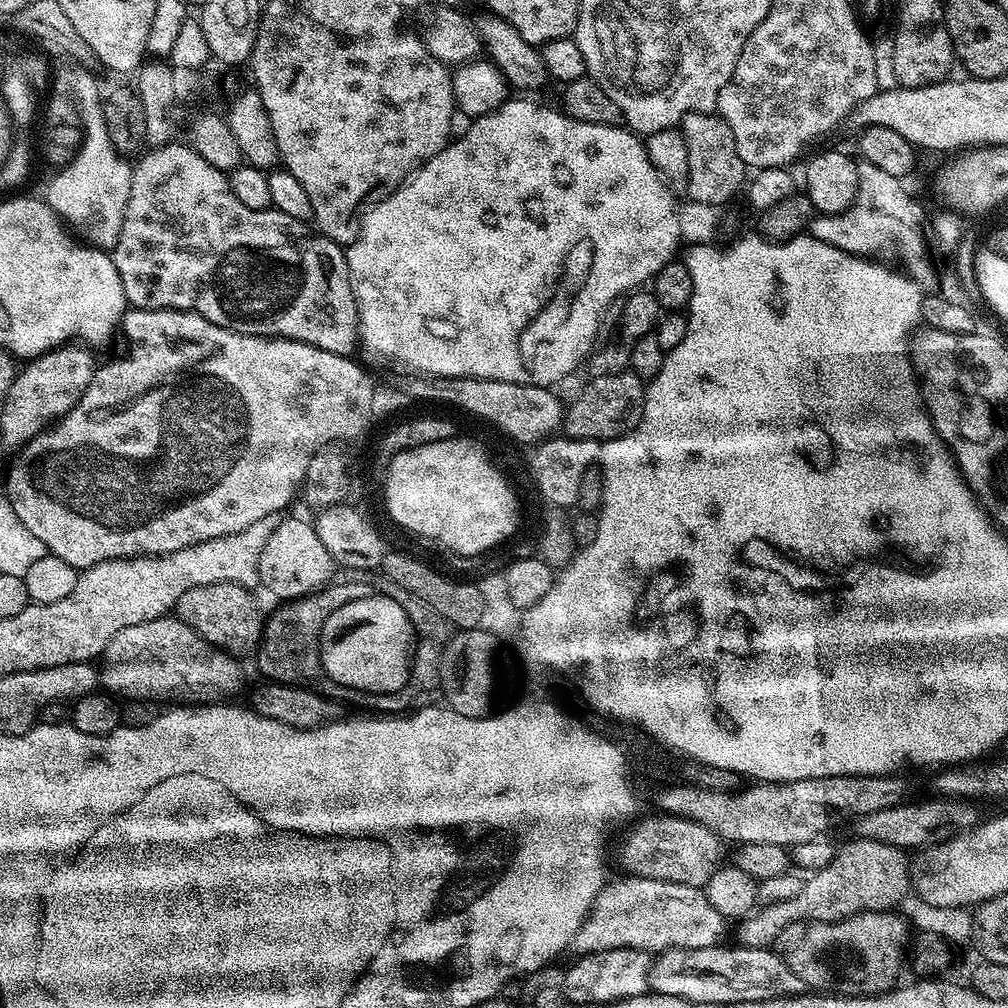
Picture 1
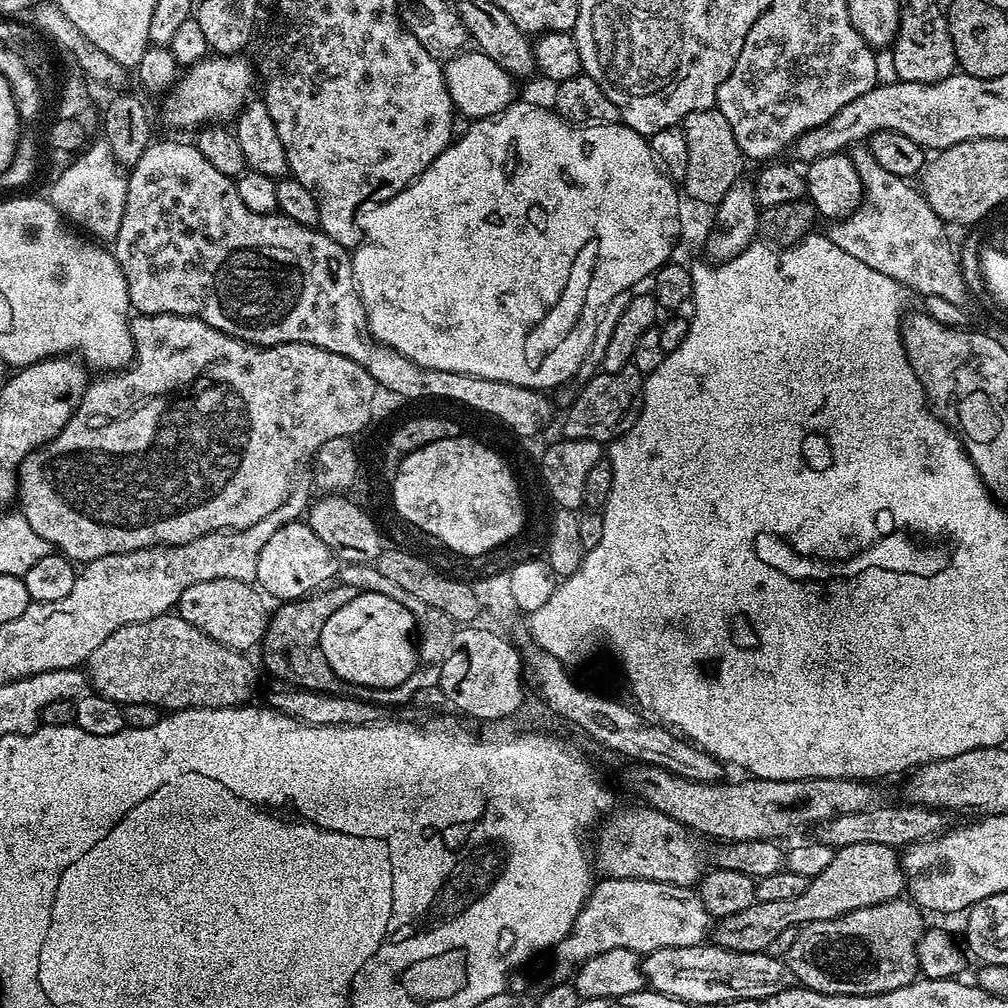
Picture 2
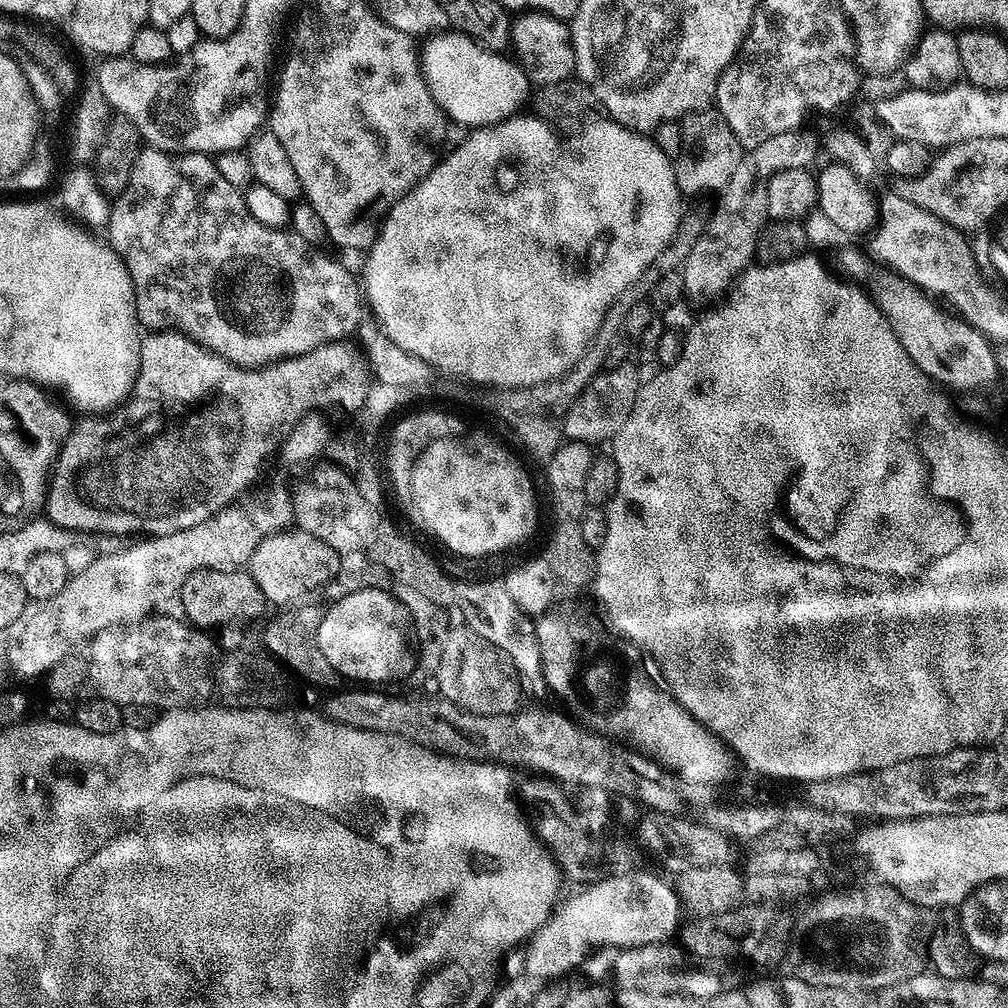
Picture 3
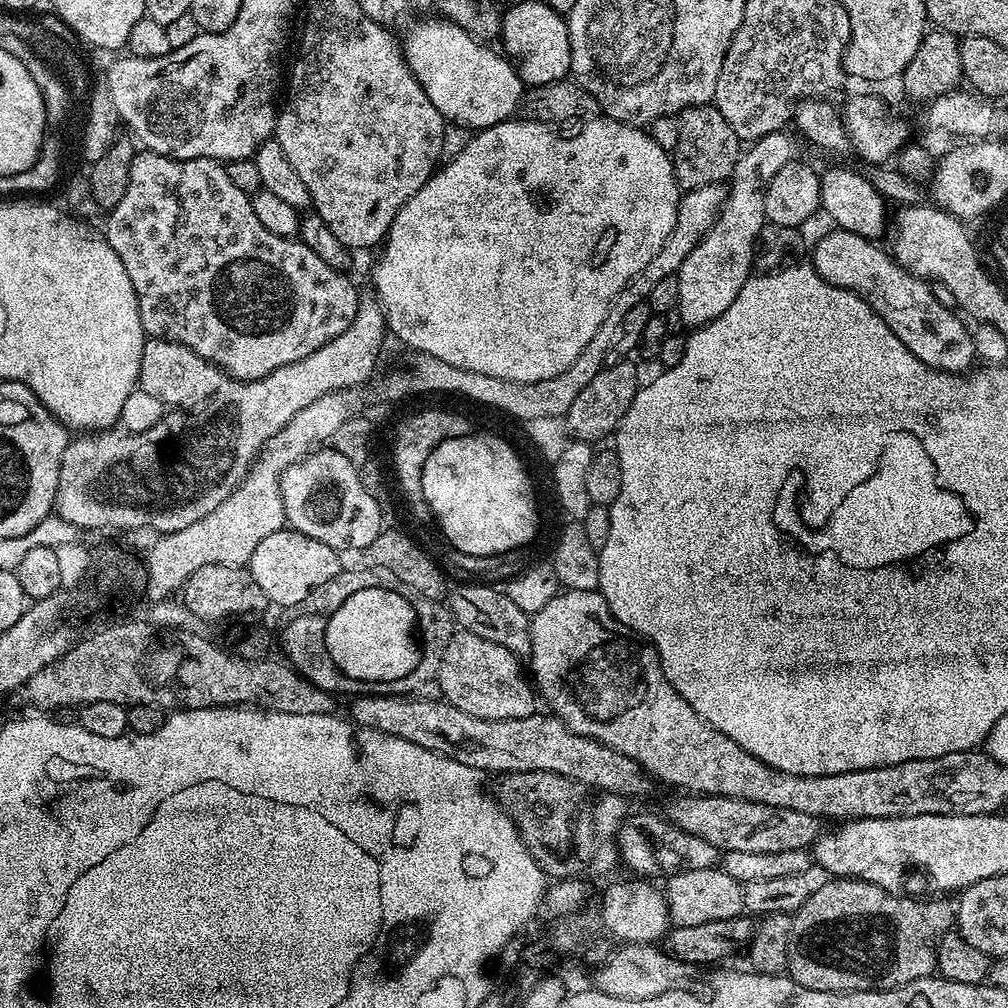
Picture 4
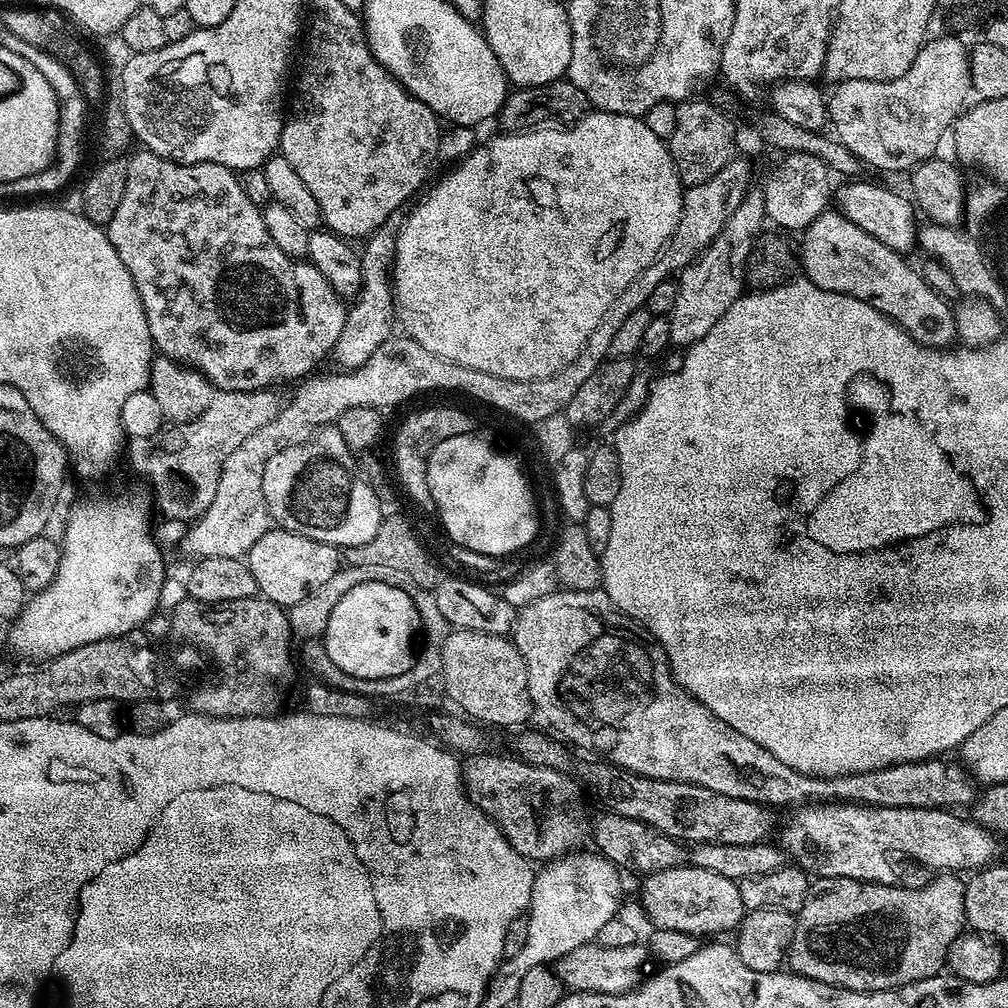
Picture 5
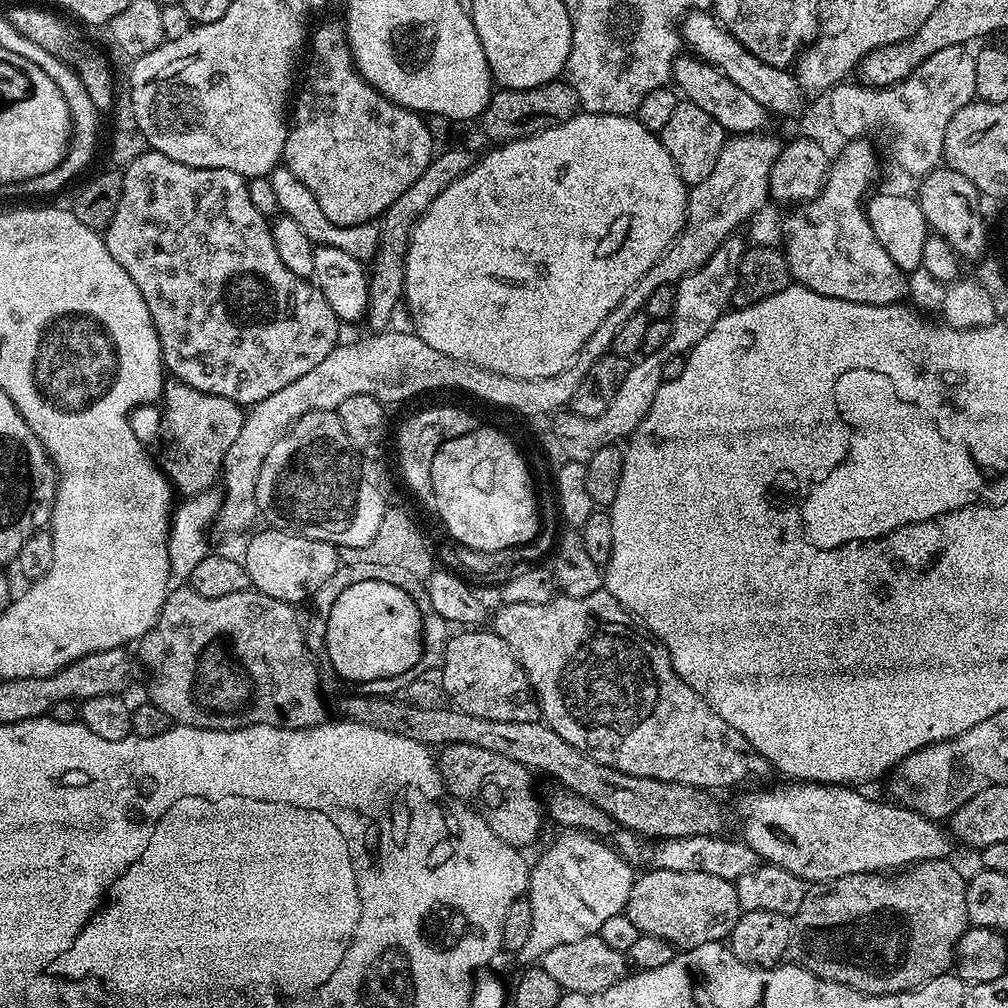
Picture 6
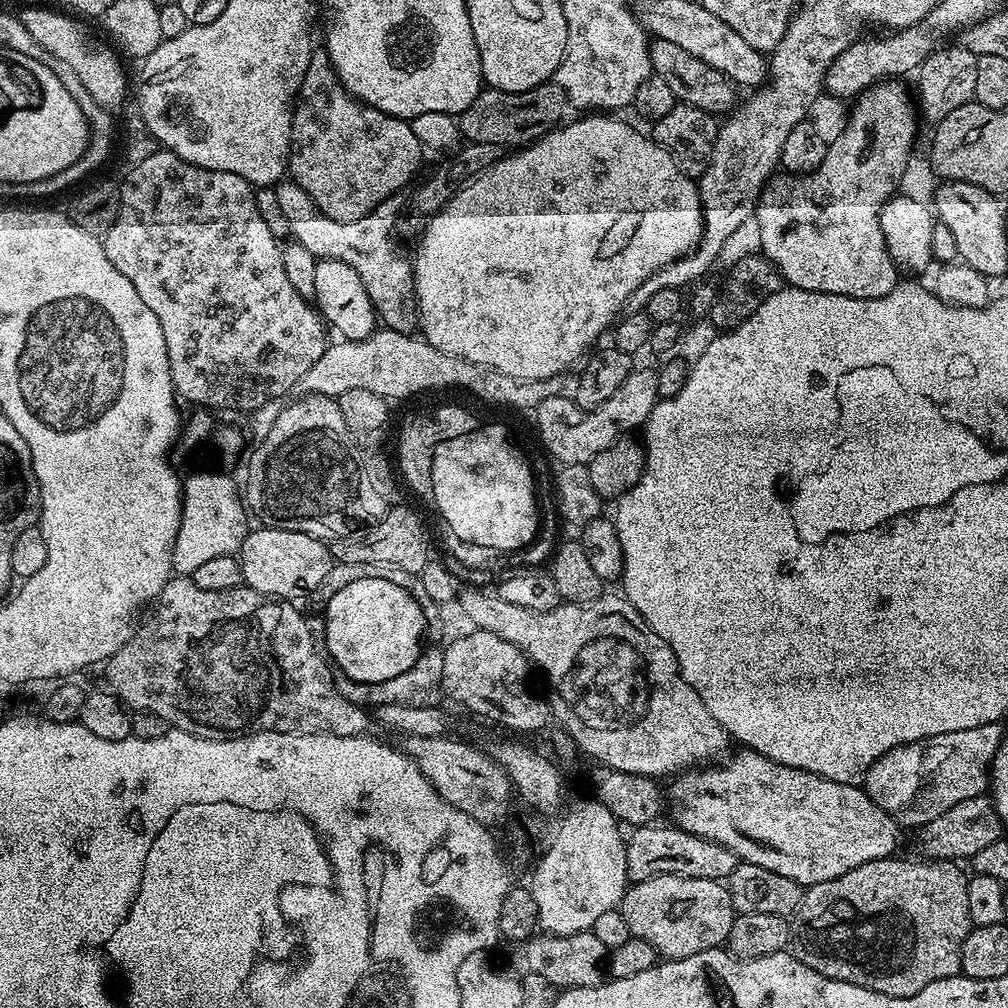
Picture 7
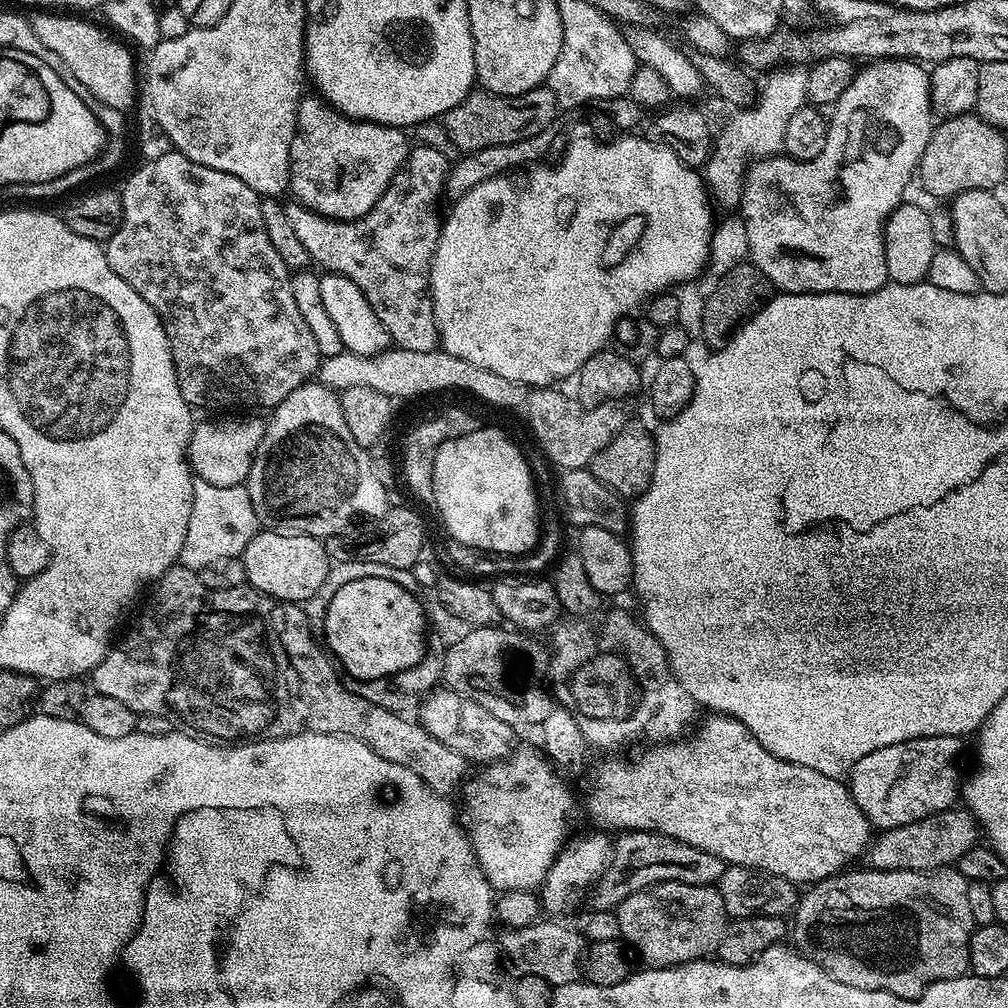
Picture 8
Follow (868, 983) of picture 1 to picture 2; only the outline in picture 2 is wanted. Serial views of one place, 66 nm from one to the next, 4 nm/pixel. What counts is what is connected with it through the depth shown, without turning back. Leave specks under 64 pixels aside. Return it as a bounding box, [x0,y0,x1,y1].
[786,898,926,996]

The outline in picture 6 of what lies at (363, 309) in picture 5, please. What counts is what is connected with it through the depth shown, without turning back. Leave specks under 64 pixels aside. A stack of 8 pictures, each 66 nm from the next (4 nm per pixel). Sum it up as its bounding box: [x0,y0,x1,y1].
[366,148,474,333]

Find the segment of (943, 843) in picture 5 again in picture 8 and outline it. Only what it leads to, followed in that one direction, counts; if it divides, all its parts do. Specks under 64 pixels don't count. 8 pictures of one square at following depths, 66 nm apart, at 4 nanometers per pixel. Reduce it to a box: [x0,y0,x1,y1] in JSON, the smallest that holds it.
[588,714,874,886]

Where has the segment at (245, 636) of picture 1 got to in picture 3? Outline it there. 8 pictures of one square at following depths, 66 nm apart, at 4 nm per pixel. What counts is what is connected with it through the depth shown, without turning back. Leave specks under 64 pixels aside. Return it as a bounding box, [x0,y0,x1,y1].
[179,570,266,630]

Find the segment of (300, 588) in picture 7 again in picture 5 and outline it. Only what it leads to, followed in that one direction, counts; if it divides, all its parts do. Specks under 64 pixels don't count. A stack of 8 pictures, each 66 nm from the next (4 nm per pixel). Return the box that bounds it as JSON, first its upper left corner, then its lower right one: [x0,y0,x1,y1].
[246,527,342,610]

